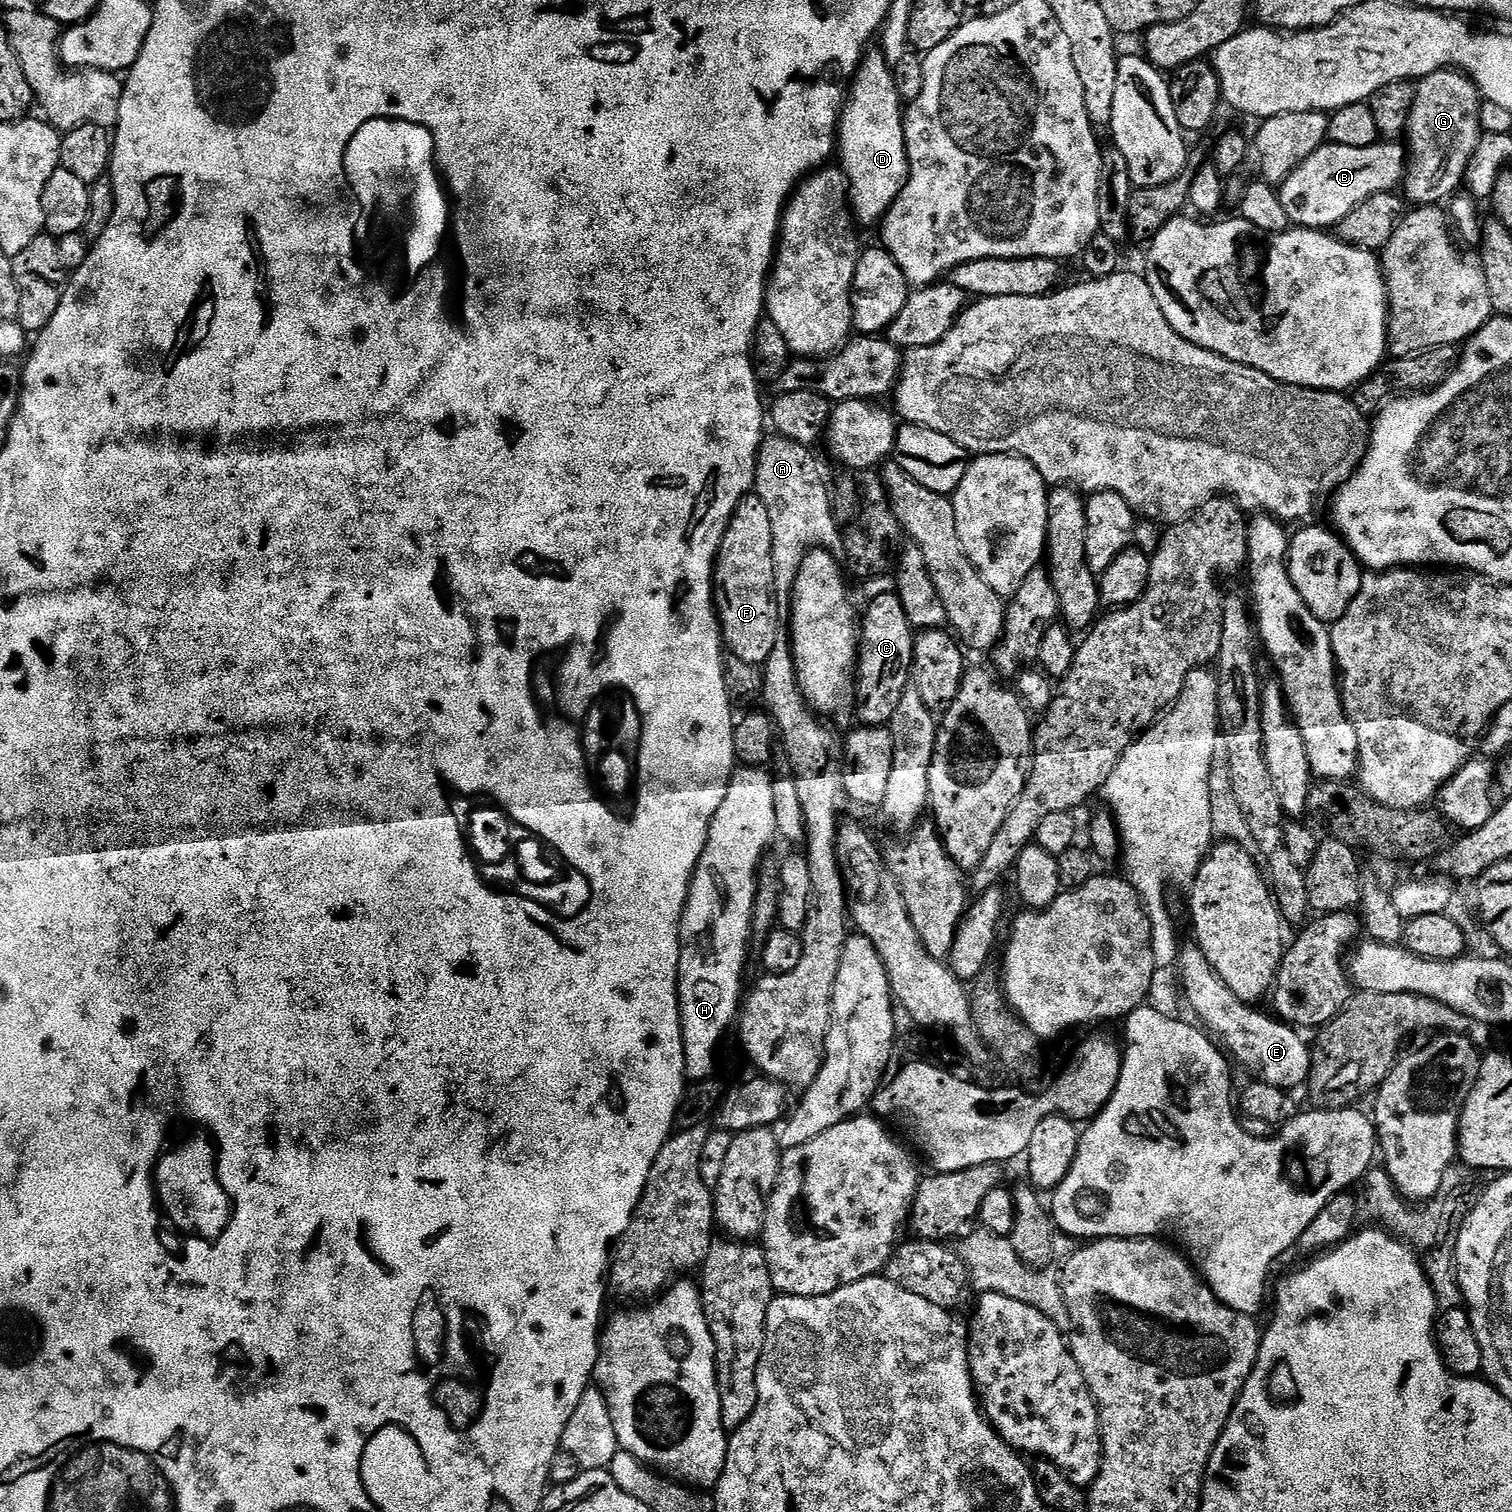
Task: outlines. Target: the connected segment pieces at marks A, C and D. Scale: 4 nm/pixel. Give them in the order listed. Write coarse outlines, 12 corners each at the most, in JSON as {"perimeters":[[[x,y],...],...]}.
{"perimeters":[[[769,435],[754,494],[770,514],[781,622],[806,554],[843,553],[813,449]],[[894,592],[863,611],[855,717],[885,727],[908,691],[914,630]],[[879,50],[836,125],[848,207],[883,221],[908,182],[904,112]]]}

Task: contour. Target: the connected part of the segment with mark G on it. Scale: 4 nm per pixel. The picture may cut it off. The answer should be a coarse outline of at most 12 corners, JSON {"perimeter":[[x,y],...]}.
{"perimeter":[[1463,72],[1416,84],[1406,148],[1430,162],[1458,160],[1482,135],[1482,97]]}

